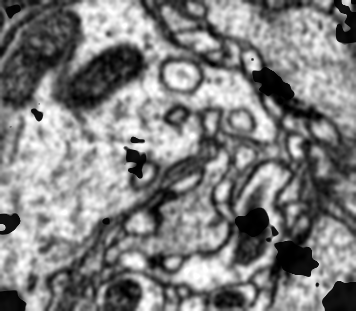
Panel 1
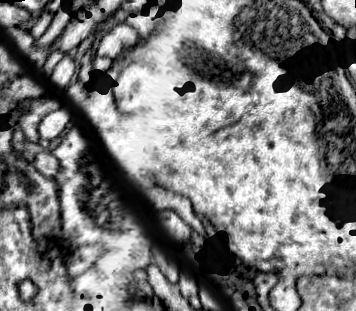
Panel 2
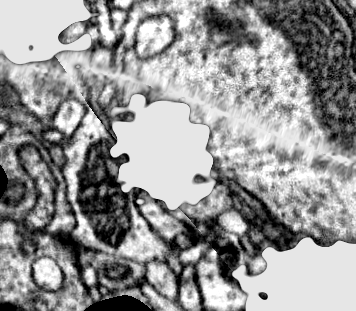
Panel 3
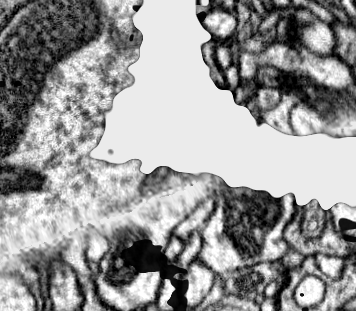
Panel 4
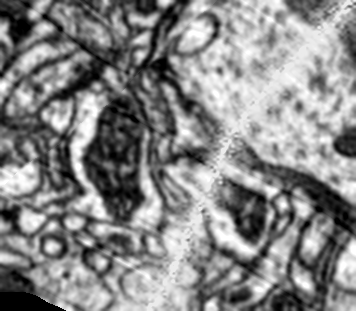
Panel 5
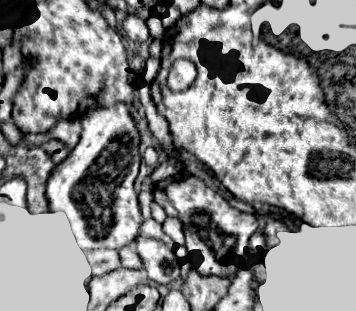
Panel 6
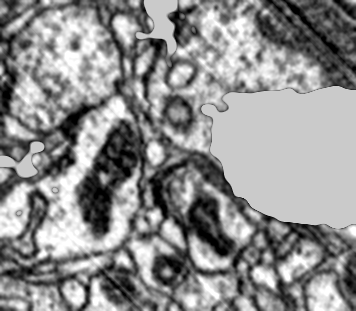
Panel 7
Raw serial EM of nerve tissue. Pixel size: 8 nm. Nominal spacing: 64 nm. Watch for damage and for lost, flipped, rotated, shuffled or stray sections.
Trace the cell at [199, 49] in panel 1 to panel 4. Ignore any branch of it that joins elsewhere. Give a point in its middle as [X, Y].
[222, 23]

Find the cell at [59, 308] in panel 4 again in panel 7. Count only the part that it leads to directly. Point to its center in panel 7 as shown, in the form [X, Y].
[306, 254]

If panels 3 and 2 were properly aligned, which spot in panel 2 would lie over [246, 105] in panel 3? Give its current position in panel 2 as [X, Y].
[236, 132]

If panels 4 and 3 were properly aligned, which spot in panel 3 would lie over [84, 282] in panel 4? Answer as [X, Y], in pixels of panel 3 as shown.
[252, 254]

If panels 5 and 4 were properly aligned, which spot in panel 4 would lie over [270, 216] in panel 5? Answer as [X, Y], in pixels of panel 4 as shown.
[103, 257]

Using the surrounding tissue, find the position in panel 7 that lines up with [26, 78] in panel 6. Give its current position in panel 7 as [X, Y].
[22, 85]

